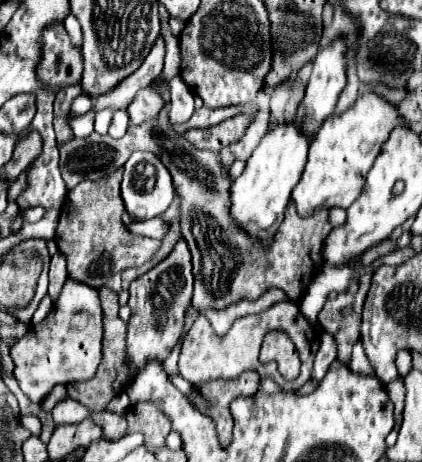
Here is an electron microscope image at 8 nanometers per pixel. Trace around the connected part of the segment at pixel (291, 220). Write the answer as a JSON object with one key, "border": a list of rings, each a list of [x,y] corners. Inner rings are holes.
{"border":[[[166,107],[158,113],[158,117],[154,121],[146,121],[142,125],[130,125],[122,139],[112,139],[108,135],[92,133],[92,135],[84,137],[84,139],[72,137],[66,143],[62,143],[62,147],[60,147],[60,171],[62,171],[62,177],[66,181],[66,187],[72,189],[84,179],[100,179],[102,175],[110,175],[120,165],[124,165],[134,151],[152,151],[152,153],[156,153],[160,157],[160,161],[164,163],[164,167],[170,171],[172,179],[174,179],[174,189],[176,189],[176,195],[180,197],[180,231],[182,231],[182,237],[186,239],[186,243],[190,247],[192,265],[194,265],[194,269],[192,269],[192,273],[194,273],[192,307],[198,307],[198,309],[208,309],[208,307],[210,309],[224,309],[230,303],[238,303],[242,299],[254,301],[266,289],[272,289],[272,287],[282,289],[288,295],[290,301],[300,301],[304,297],[310,281],[322,269],[322,263],[324,263],[322,247],[324,247],[324,239],[332,231],[332,225],[328,221],[328,213],[330,213],[328,207],[316,211],[310,217],[300,217],[296,213],[294,201],[290,201],[286,211],[284,211],[284,223],[278,227],[272,245],[264,247],[264,245],[256,243],[256,239],[252,239],[240,227],[240,223],[230,217],[230,183],[232,181],[230,181],[228,169],[220,163],[218,153],[200,151],[192,143],[188,143],[184,135],[176,133],[172,129],[170,121],[168,121],[168,109]],[[64,165],[70,165],[70,169],[66,171]]]}

